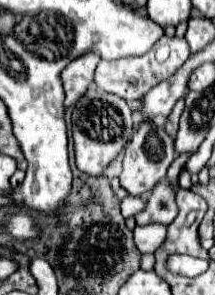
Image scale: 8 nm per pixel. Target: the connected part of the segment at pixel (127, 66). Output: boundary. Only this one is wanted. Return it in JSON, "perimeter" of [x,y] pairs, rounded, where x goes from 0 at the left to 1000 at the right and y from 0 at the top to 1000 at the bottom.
{"perimeter":[[[753,122],[698,176],[660,190],[605,190],[605,197],[549,197],[549,203],[465,203],[447,231],[447,292],[484,312],[540,319],[577,339],[651,339],[707,292],[735,278],[791,264],[884,190],[884,163],[865,156],[856,129],[791,129]]]}

